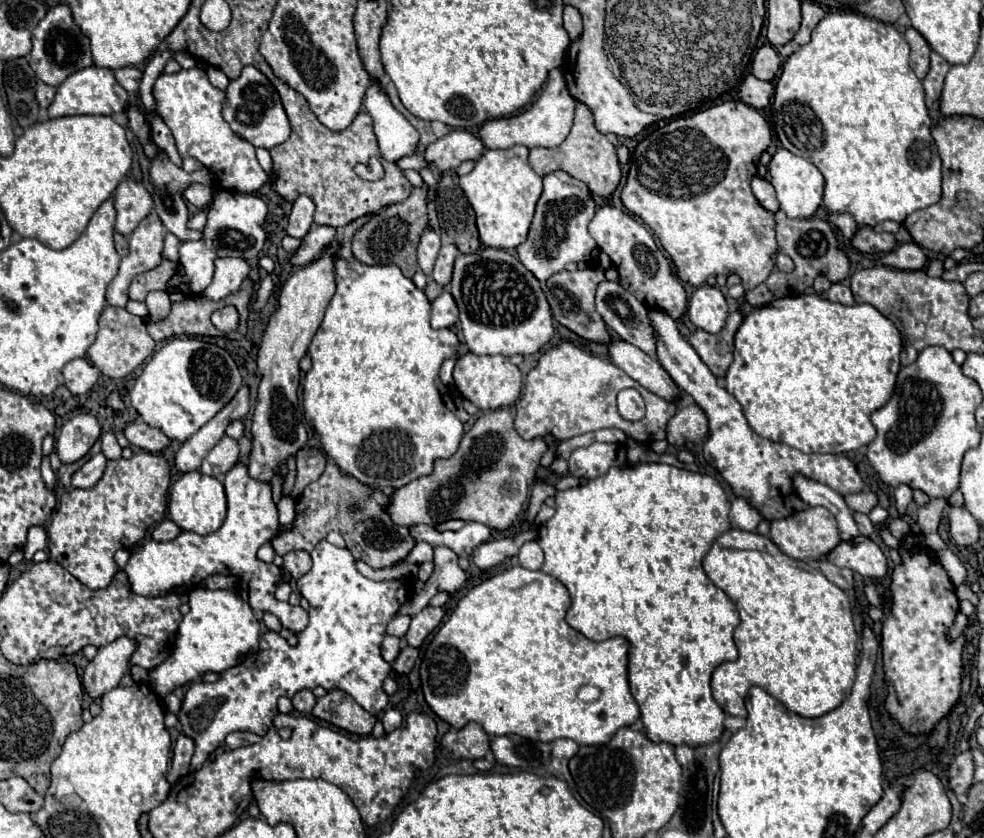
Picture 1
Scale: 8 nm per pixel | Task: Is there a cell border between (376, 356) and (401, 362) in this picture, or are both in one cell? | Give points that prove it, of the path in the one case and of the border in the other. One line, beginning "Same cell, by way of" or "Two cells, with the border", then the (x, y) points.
Same cell, by way of (392, 366)

